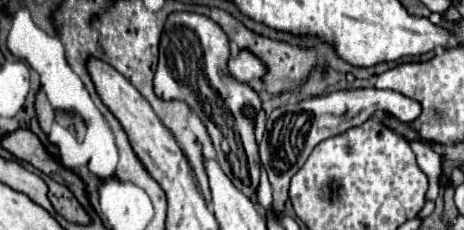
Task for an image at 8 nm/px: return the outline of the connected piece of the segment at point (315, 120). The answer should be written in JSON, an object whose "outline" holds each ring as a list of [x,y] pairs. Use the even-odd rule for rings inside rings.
{"outline":[[[349,89],[349,91],[333,91],[321,97],[311,97],[299,103],[289,103],[285,107],[275,109],[265,127],[265,137],[259,143],[261,165],[265,167],[271,187],[273,187],[273,209],[277,213],[283,211],[283,203],[287,201],[289,181],[303,167],[313,147],[329,137],[335,137],[351,127],[363,125],[375,111],[389,111],[399,121],[409,123],[419,117],[421,105],[401,93],[395,91],[379,91],[379,89]]]}

